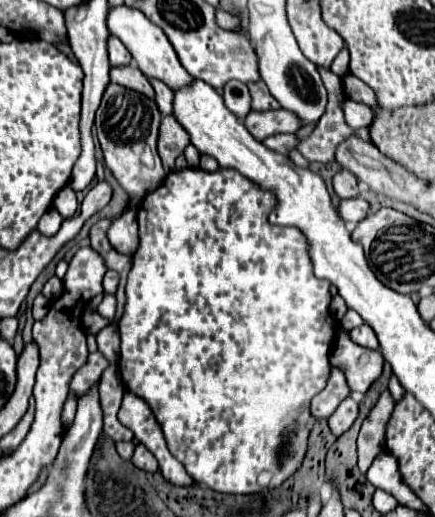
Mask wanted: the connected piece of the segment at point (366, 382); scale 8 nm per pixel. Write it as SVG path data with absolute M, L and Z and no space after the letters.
M348 332L340 334L330 350L330 364L340 366L346 374L348 388L352 392L366 392L370 384L382 374L382 356L376 350L364 350L350 342Z

